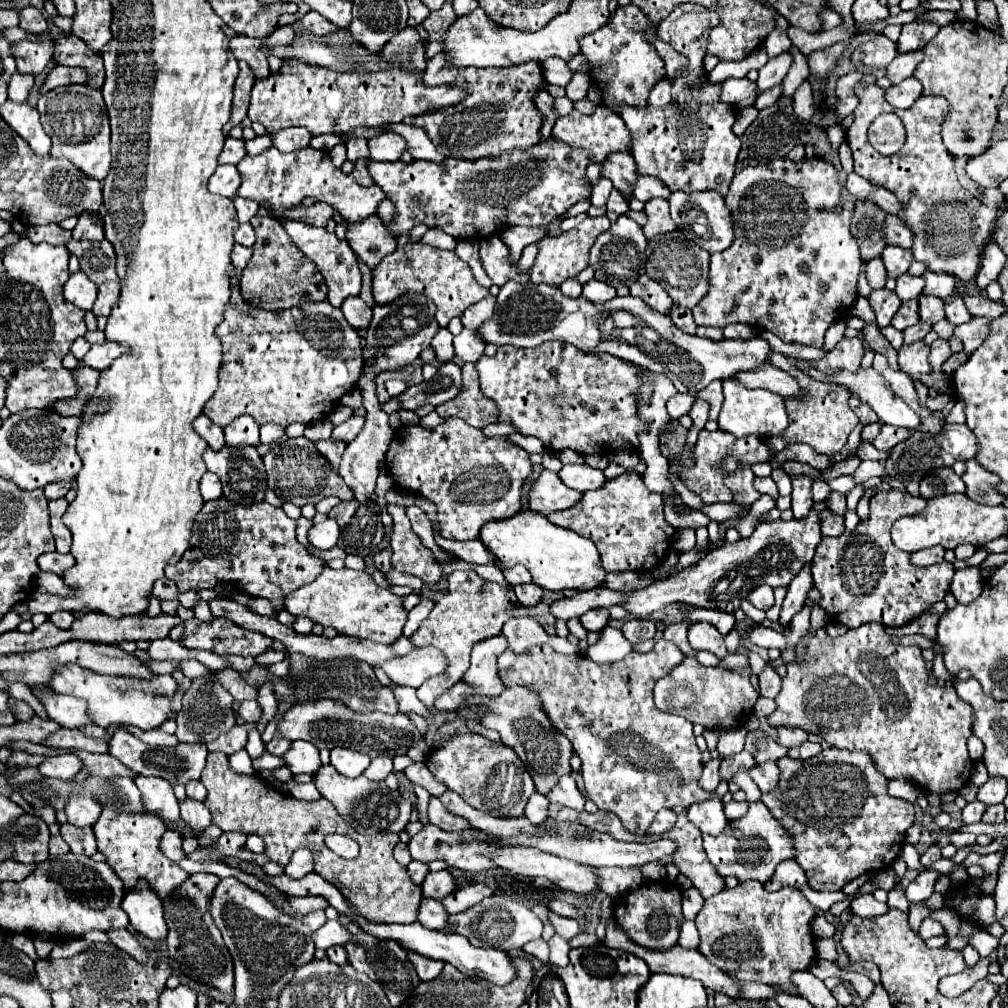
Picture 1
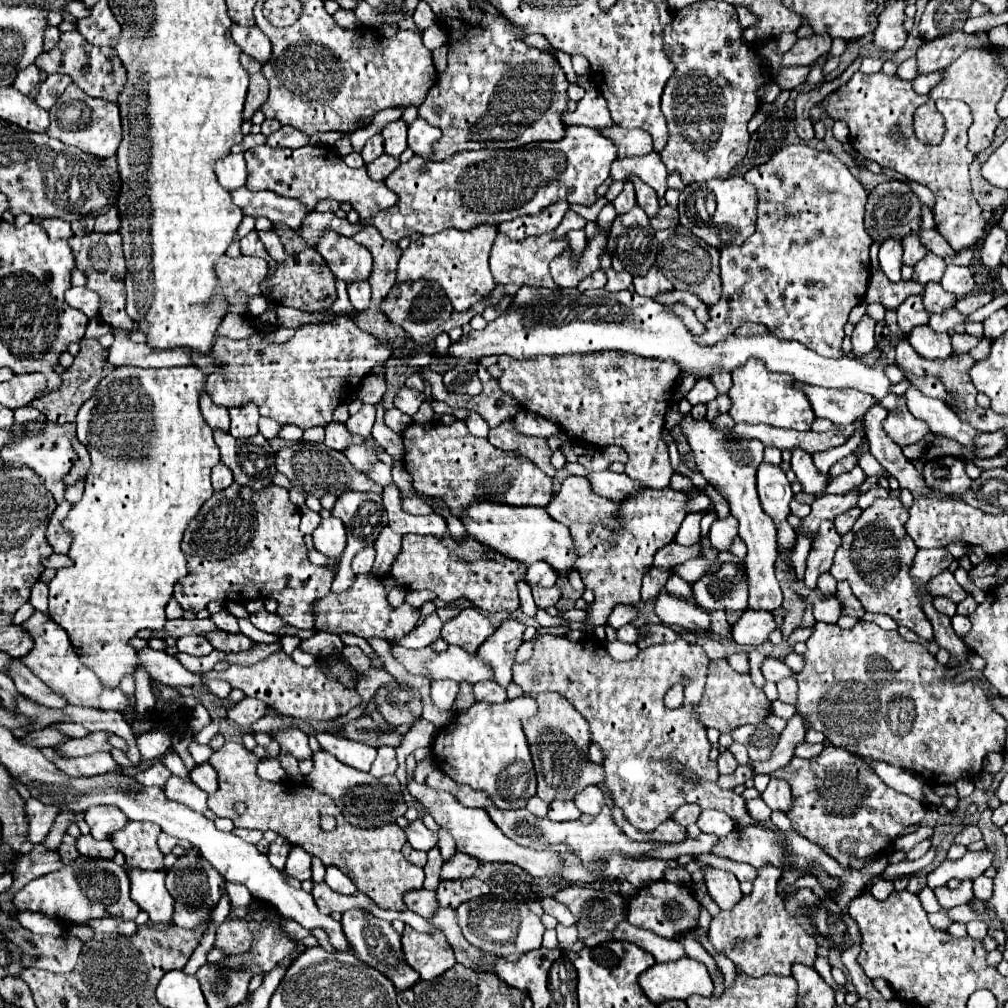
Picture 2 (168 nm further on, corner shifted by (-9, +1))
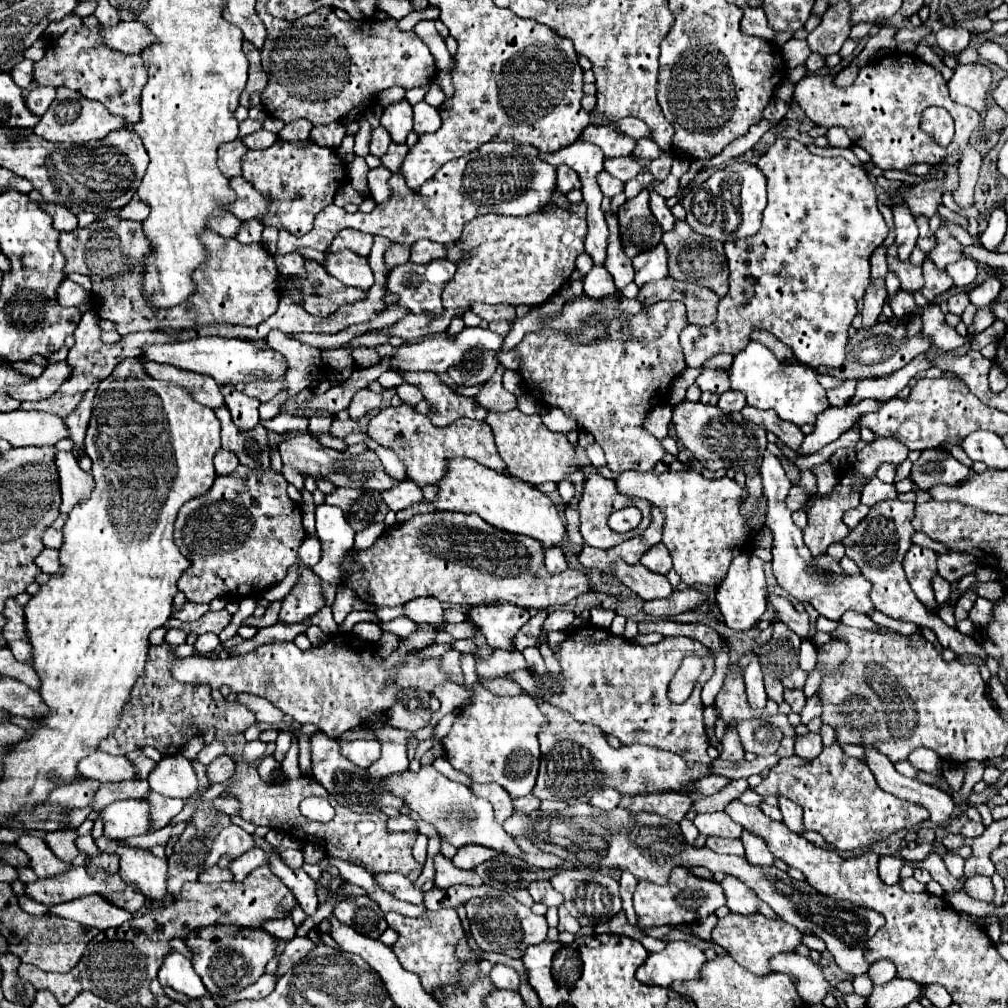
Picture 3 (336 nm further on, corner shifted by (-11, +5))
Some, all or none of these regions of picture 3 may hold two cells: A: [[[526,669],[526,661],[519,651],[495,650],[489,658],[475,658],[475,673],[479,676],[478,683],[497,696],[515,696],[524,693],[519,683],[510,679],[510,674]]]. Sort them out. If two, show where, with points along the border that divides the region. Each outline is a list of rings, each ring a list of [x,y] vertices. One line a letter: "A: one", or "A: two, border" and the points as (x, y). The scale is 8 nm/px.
A: two, border (508, 677), (493, 677), (479, 678)

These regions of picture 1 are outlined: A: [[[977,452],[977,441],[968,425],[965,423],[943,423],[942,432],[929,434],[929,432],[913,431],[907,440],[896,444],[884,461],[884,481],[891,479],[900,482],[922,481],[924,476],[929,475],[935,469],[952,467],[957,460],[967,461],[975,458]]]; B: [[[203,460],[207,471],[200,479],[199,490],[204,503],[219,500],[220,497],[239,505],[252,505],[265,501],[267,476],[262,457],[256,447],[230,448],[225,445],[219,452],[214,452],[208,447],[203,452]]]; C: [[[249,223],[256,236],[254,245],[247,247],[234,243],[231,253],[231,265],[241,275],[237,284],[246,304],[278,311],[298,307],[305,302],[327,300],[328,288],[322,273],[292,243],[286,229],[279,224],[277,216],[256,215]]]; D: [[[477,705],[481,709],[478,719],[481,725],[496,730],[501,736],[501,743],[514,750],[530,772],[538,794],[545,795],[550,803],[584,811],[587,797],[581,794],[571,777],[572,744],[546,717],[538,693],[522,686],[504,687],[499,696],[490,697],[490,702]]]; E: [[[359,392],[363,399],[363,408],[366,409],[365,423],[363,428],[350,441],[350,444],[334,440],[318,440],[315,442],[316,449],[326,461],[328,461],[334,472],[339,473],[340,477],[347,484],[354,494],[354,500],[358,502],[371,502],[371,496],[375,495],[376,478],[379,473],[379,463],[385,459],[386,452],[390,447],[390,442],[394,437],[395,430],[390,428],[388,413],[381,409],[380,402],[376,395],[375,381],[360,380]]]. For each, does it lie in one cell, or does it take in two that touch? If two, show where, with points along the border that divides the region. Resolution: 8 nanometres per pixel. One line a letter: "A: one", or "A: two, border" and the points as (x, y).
A: one
B: two, border (207, 471), (211, 471), (219, 480), (223, 496)
C: two, border (251, 247), (252, 253), (249, 261), (238, 272)
D: two, border (570, 773), (563, 774), (545, 795)
E: two, border (346, 445), (338, 465), (339, 472)

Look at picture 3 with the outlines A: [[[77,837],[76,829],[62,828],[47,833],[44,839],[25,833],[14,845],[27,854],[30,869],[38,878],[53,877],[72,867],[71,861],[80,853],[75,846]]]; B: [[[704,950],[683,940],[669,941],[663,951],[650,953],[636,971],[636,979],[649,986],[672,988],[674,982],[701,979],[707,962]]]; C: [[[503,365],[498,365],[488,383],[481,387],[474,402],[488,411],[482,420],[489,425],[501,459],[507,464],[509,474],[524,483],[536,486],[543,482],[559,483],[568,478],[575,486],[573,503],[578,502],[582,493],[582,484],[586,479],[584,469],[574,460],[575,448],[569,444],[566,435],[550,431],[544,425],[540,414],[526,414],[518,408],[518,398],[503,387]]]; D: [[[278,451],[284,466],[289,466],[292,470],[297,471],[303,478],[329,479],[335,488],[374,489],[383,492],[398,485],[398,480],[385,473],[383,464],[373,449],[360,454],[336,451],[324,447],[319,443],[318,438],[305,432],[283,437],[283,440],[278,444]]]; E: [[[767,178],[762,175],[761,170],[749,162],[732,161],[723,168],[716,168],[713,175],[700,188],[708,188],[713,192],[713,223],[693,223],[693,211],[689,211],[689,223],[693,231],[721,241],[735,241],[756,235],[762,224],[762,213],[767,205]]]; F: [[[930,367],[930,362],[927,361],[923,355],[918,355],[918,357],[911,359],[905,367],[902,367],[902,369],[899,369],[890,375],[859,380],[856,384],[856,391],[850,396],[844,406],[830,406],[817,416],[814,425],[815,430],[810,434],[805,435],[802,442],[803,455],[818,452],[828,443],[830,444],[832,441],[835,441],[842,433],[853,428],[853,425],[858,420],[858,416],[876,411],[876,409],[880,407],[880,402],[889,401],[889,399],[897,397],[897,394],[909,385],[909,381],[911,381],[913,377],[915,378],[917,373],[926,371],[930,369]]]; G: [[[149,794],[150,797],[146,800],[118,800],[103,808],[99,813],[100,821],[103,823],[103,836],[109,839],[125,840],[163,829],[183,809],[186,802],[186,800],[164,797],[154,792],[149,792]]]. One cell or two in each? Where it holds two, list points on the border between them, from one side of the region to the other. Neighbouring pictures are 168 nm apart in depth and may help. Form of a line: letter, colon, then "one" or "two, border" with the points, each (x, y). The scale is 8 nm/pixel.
A: two, border (44, 839), (46, 846), (60, 860), (69, 864)
B: one
C: two, border (517, 408), (502, 411), (488, 412)
D: one
E: one
F: two, border (879, 402), (864, 399), (855, 405), (845, 405)
G: two, border (146, 799), (149, 805), (148, 832)

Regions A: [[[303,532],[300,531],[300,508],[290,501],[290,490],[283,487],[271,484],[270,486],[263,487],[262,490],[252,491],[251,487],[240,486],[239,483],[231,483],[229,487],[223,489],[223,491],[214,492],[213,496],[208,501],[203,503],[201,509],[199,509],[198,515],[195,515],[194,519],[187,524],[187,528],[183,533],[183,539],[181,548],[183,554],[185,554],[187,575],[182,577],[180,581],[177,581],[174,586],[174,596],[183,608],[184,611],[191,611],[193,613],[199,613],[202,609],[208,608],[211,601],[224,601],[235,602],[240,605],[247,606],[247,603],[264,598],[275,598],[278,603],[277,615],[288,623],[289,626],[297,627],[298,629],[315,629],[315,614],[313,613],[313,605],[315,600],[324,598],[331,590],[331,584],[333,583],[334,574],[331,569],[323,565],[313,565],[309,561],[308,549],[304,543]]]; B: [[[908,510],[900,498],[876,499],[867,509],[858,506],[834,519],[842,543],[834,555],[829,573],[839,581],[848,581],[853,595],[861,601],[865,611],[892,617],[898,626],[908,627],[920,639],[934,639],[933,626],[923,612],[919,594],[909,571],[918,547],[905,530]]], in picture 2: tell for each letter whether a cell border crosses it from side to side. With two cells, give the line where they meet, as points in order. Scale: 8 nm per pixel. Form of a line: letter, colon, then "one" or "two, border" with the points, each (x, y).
A: one
B: two, border (862, 510), (850, 529), (841, 535)

